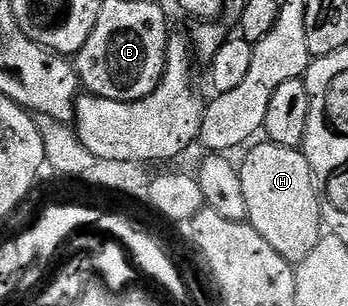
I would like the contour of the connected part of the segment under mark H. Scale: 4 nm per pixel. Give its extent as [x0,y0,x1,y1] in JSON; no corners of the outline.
[238,143,325,266]

